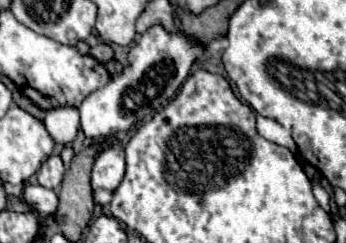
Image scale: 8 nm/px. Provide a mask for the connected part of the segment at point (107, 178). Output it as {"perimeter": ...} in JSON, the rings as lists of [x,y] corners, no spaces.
{"perimeter":[[[111,147],[99,153],[91,173],[94,201],[97,201],[99,205],[107,205],[113,197],[113,191],[119,187],[123,175],[125,175],[123,147]]]}

